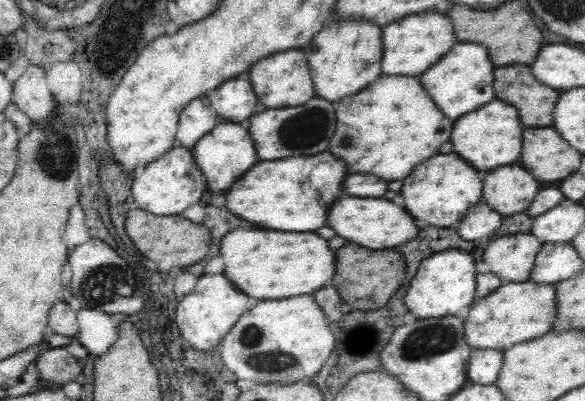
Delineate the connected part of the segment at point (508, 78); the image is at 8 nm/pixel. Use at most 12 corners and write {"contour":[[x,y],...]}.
{"contour":[[530,65],[496,68],[494,93],[518,108],[524,128],[554,124],[562,94]]}

